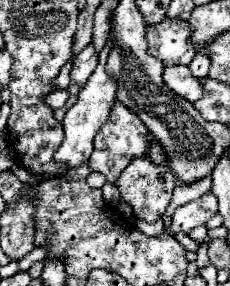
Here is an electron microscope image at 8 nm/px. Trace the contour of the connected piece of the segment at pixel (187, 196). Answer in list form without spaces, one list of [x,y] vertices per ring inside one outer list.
[[[210,172],[206,178],[198,180],[198,182],[192,182],[192,184],[180,184],[180,186],[174,188],[174,198],[172,198],[168,210],[164,212],[164,220],[162,220],[164,226],[166,226],[166,232],[168,232],[168,234],[172,234],[172,230],[170,230],[170,222],[172,222],[172,214],[174,214],[174,210],[176,210],[178,206],[188,204],[190,200],[196,200],[196,198],[200,198],[202,194],[210,192],[210,188],[212,188],[212,172]]]

